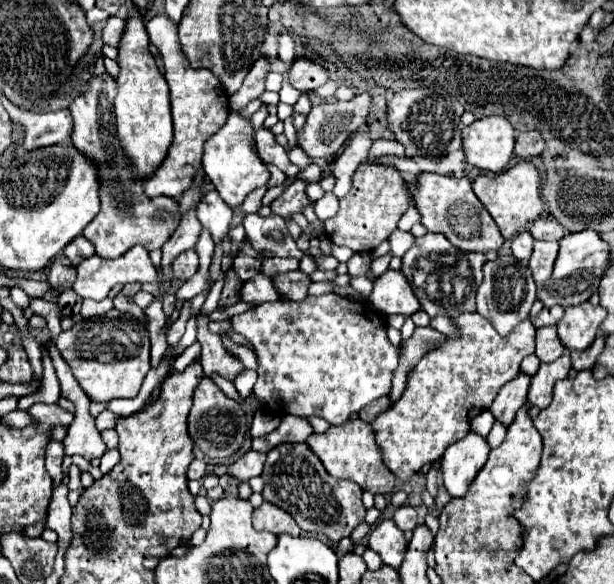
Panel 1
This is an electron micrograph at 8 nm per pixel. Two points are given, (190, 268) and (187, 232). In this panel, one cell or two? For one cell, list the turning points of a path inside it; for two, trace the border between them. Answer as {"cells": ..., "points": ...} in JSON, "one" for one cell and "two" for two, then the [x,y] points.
{"cells":"two","points":[[175,278],[175,275],[171,270],[172,261],[180,253],[183,253],[188,249],[194,248]]}

